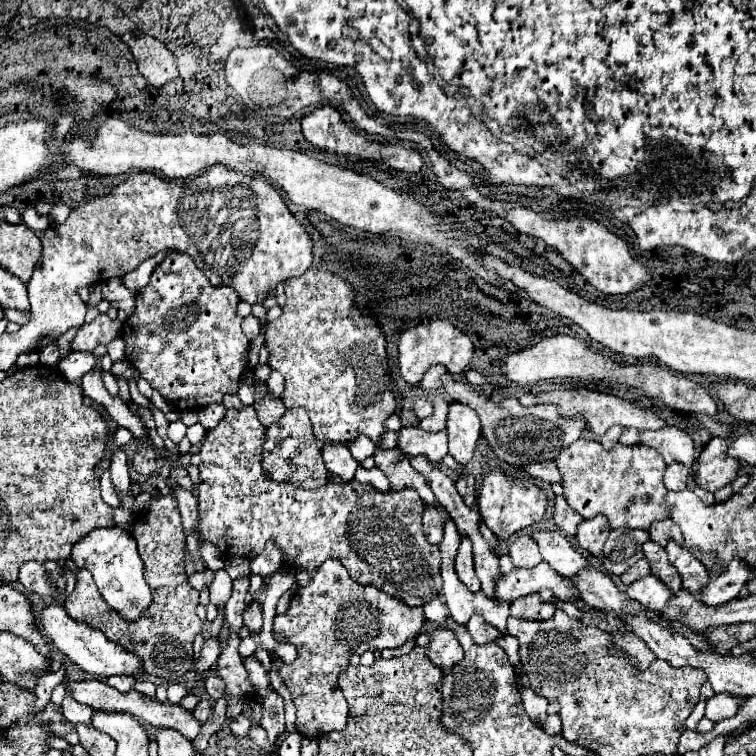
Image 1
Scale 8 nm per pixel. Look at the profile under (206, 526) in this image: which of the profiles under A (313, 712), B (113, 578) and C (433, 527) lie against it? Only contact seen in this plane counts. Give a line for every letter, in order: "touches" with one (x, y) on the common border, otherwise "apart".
A: touches (365, 583)
B: apart
C: touches (423, 531)

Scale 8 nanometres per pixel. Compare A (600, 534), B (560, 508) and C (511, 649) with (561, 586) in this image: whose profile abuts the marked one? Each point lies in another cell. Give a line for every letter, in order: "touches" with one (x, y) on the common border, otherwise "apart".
A: apart
B: apart
C: apart

